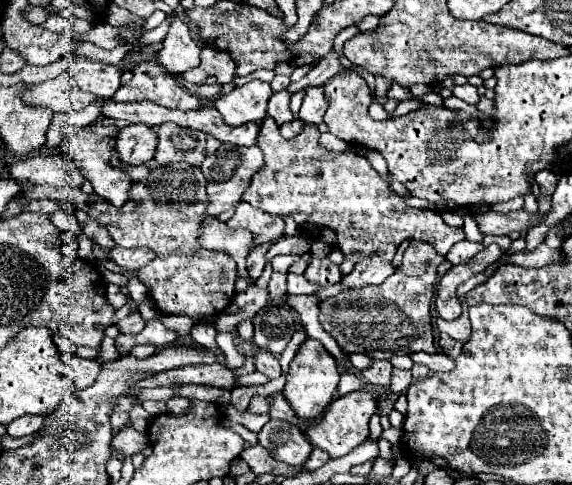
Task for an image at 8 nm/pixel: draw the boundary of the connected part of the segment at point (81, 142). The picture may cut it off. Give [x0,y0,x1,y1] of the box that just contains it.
[60,117,132,207]

